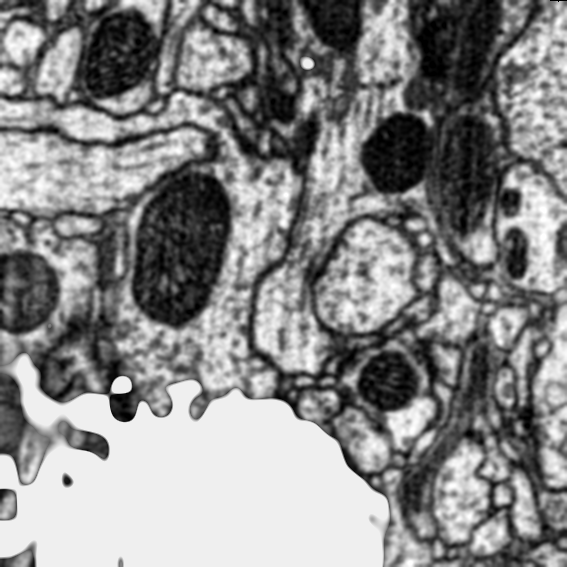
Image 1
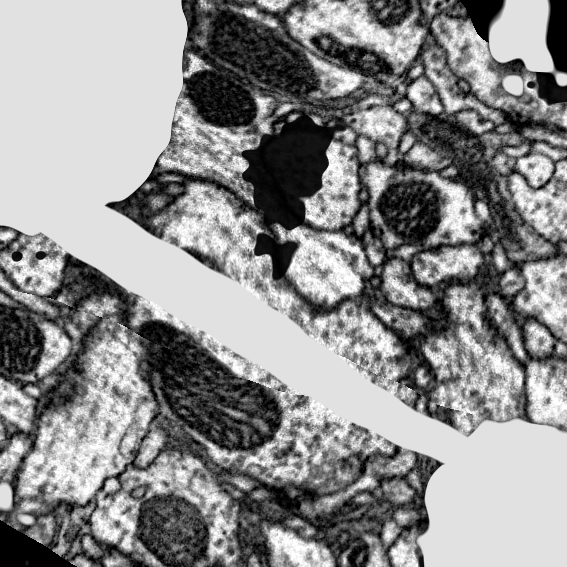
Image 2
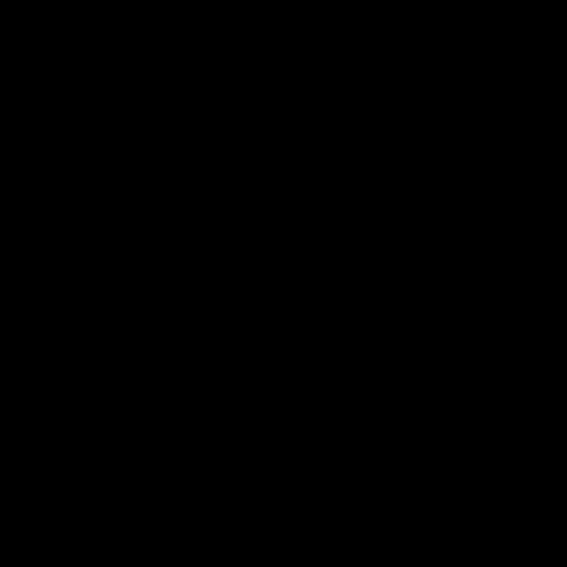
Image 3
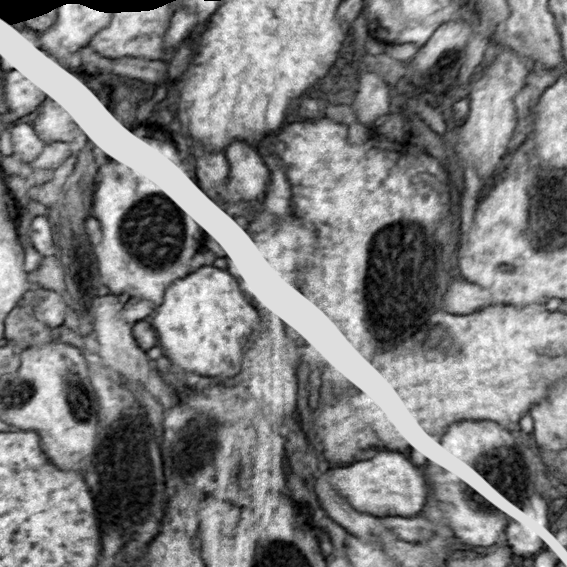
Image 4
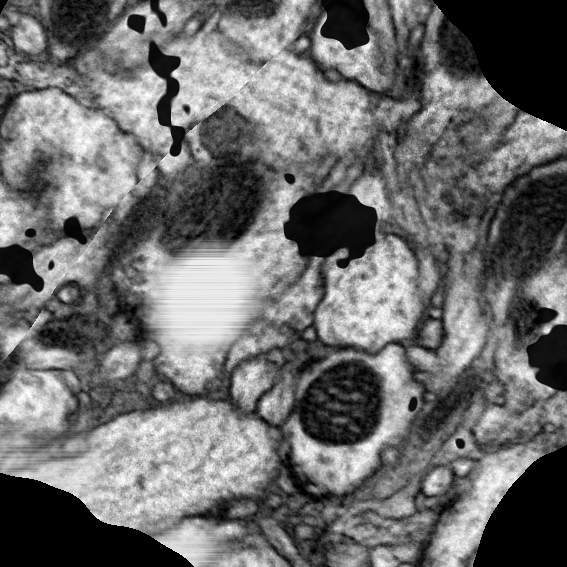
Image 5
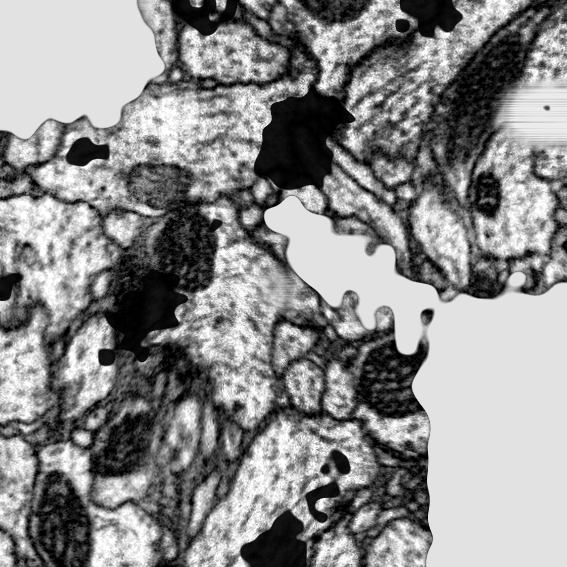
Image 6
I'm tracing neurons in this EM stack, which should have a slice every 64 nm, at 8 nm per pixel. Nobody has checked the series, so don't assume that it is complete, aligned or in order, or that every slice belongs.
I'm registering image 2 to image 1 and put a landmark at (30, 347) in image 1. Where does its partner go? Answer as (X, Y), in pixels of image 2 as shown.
(222, 554)

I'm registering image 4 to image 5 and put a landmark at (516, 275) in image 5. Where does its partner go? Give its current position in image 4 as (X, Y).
(114, 434)

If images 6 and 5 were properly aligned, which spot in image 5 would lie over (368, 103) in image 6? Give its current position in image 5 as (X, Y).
(455, 150)

